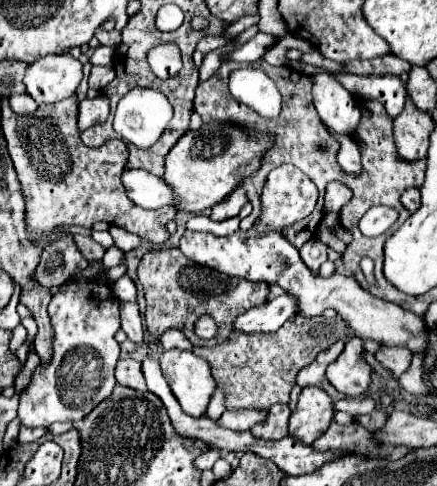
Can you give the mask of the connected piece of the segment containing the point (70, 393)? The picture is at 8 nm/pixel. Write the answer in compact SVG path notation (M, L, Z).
M91 261L83 271L75 273L75 277L67 279L59 291L51 297L49 317L53 327L53 355L47 365L39 365L33 371L31 383L19 397L19 419L25 427L49 427L57 421L79 421L87 417L103 399L107 399L115 387L115 365L119 359L119 343L115 341L115 333L121 327L119 309L121 301L111 293L111 283L101 275L105 273L105 265L101 261Z

